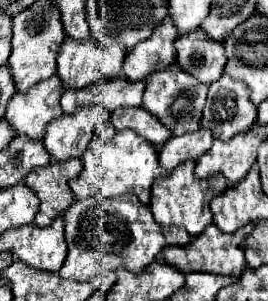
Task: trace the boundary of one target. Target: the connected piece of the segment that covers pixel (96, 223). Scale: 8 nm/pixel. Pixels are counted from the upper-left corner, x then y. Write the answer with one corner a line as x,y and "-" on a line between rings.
134,194
118,198
84,198
76,200
64,212
64,230
68,240
68,256
58,270
60,278
74,278
88,282
106,270
128,270
142,274
148,264
154,262
156,254
164,246
186,246
190,236
178,226
160,226
148,206
142,206

